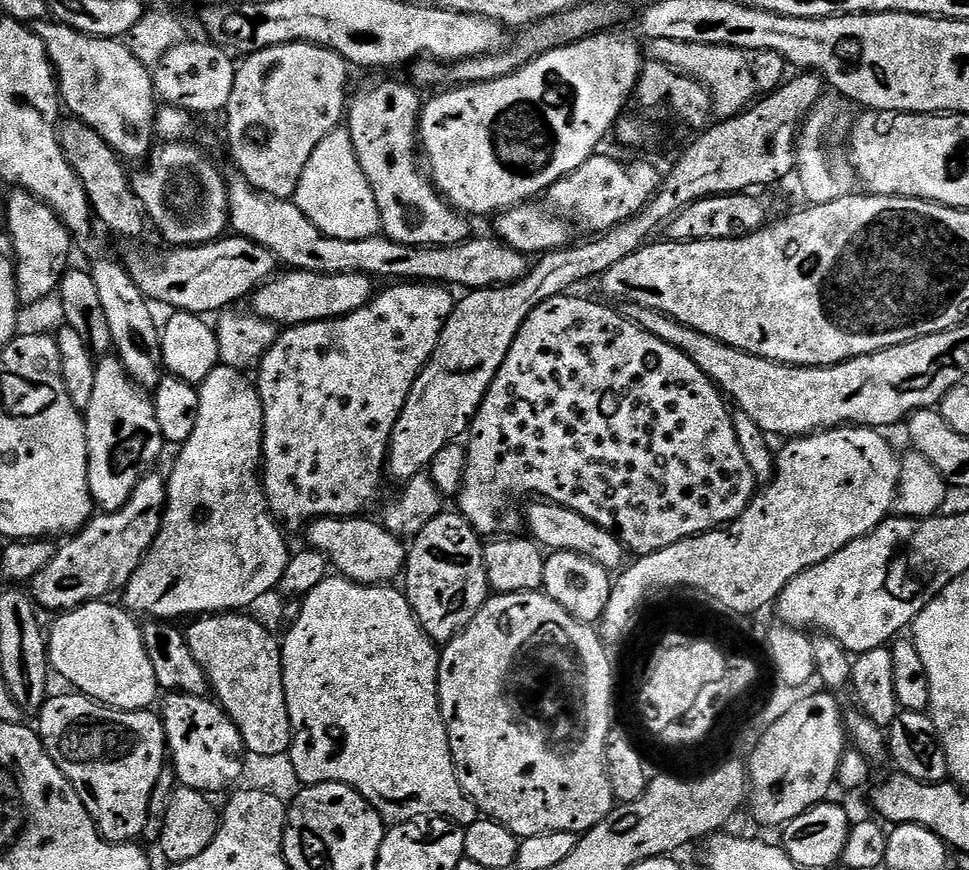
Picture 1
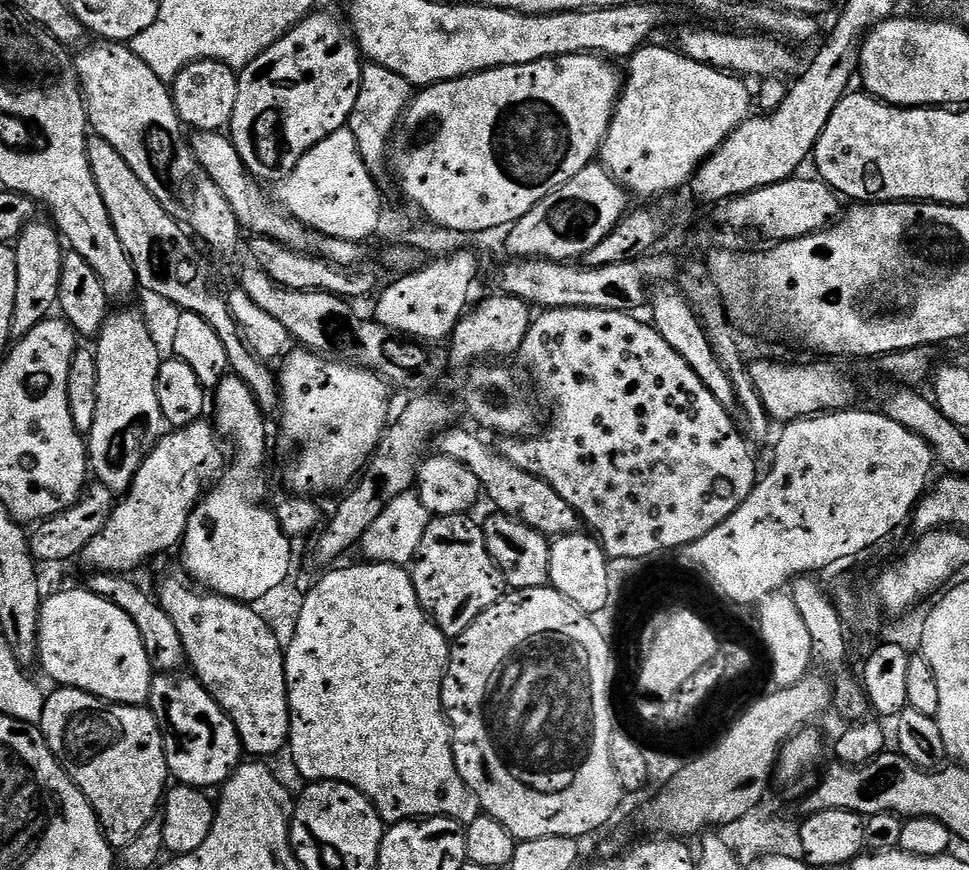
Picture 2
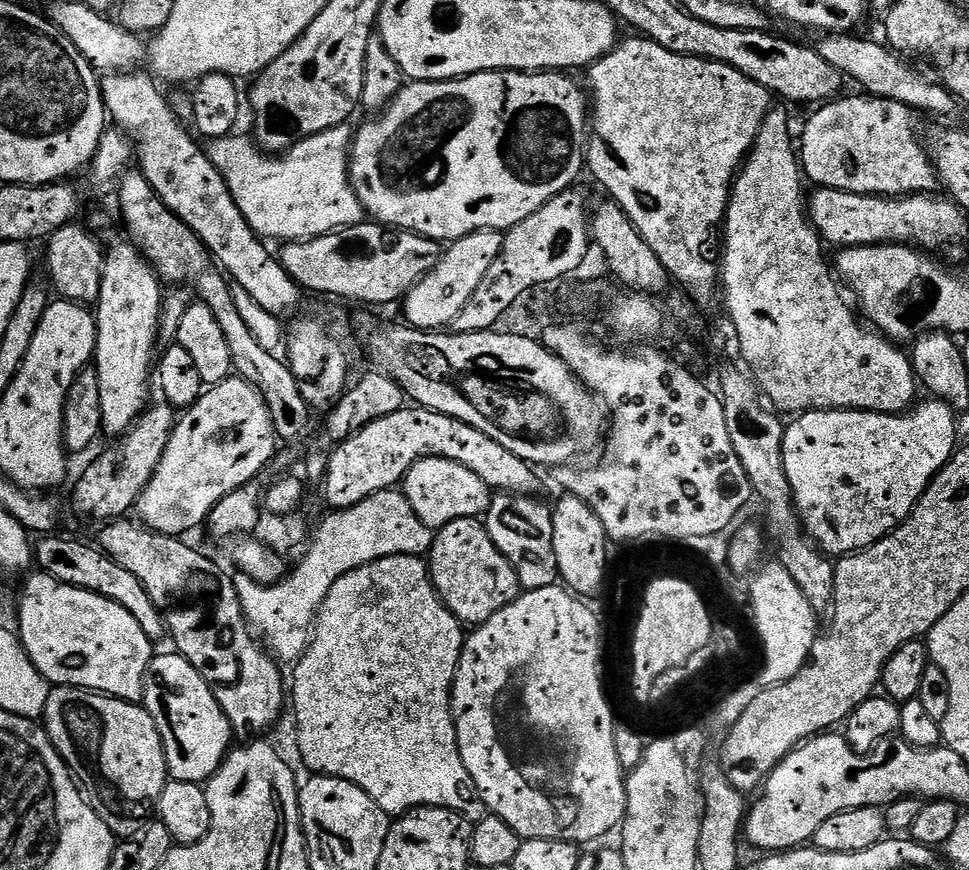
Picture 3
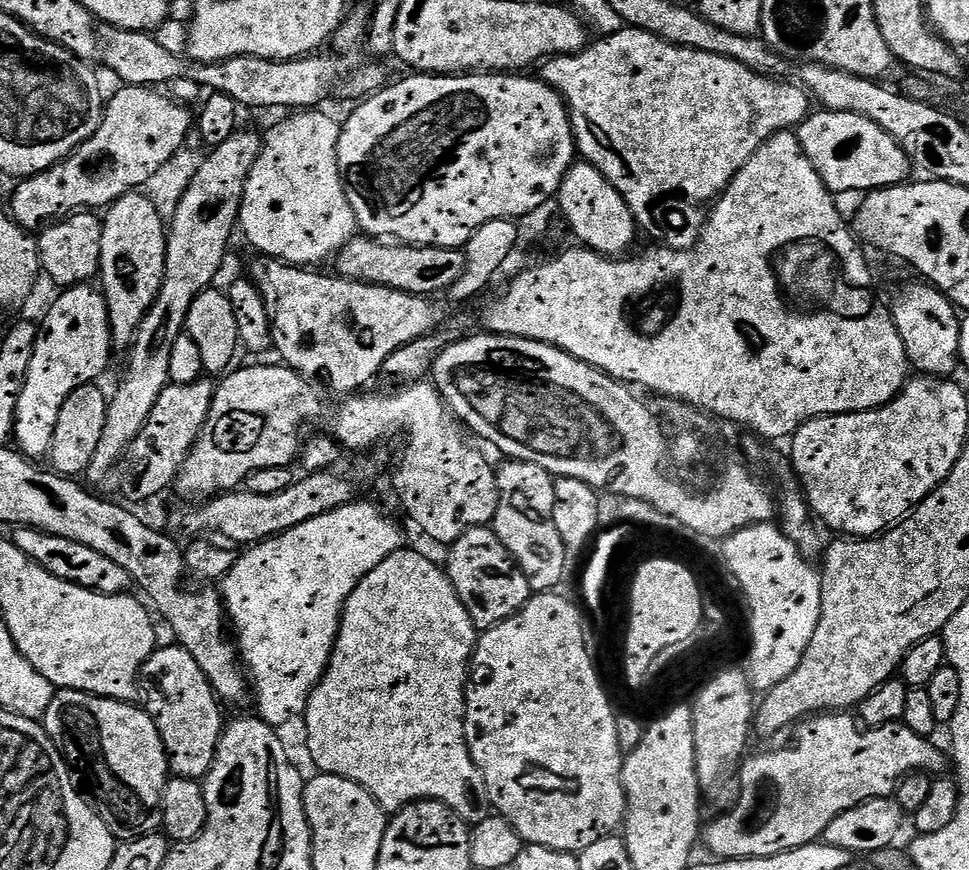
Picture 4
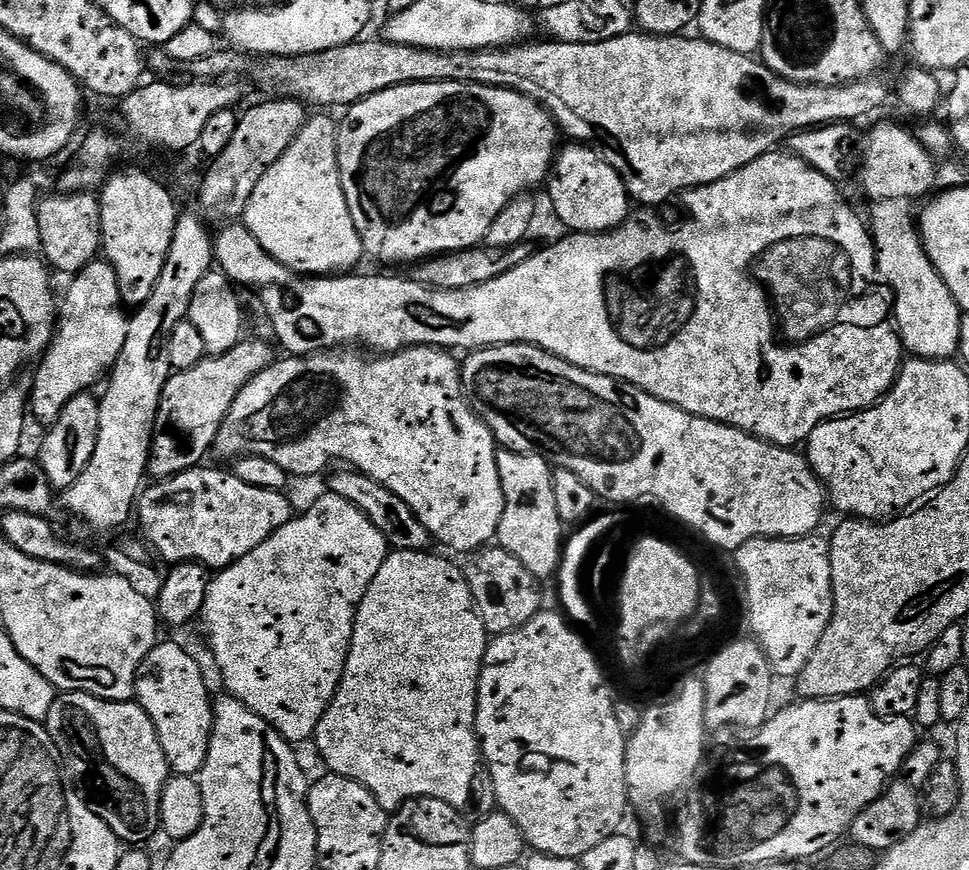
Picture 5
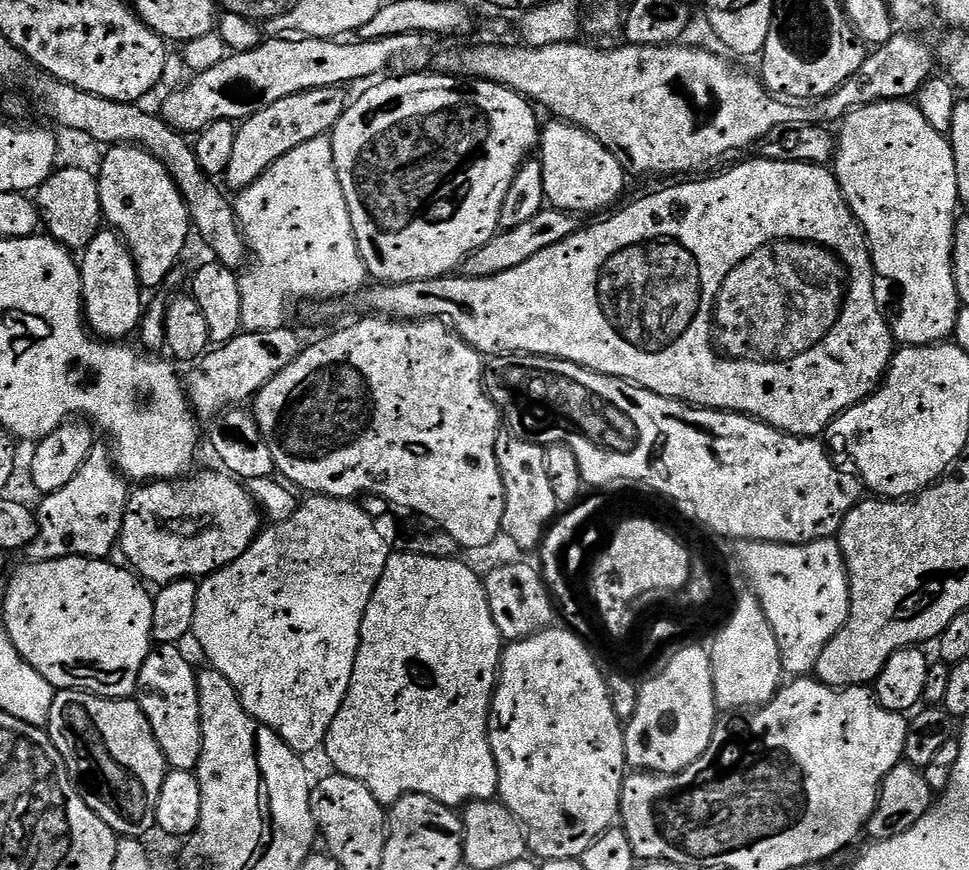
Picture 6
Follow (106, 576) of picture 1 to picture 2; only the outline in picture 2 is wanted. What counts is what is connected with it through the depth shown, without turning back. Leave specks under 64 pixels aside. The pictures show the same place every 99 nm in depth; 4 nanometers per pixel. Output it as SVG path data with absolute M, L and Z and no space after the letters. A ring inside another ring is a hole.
M204 418L195 420L190 426L169 431L169 436L168 433L161 435L156 441L142 466L134 474L128 491L123 493L121 500L124 501L121 504L119 501L113 507L101 532L84 548L82 560L85 560L92 570L109 574L132 574L135 568L140 568L147 562L148 556L158 556L181 543L186 522L204 495L206 485L215 481L226 467L224 448L220 445L221 437L215 427L206 421Z

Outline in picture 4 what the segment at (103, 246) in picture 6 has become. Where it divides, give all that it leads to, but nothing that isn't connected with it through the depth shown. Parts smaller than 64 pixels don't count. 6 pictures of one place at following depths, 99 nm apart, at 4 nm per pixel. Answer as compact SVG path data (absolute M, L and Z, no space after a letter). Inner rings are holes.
M91 283L78 284L74 288L63 289L60 297L48 308L44 316L44 324L39 325L40 336L34 346L34 359L30 362L30 374L26 374L22 394L16 399L16 431L14 444L19 451L29 458L47 457L52 451L54 426L58 426L58 410L62 410L62 402L78 386L97 383L100 375L108 368L112 360L114 345L110 330L110 314L103 291Z

